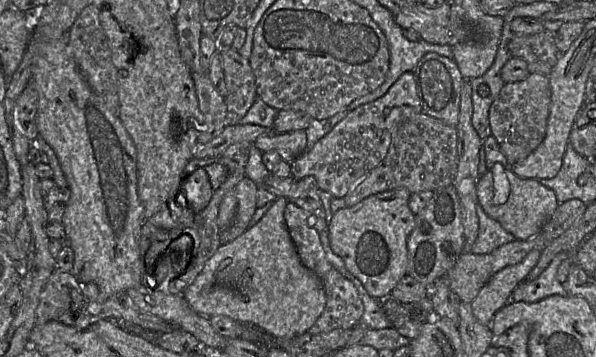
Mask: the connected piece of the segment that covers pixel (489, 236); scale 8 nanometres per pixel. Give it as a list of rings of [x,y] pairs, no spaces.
[[[477,205],[479,218],[479,233],[471,248],[475,254],[488,254],[497,248],[516,240],[515,236],[507,232],[496,220],[485,212],[481,205]]]

